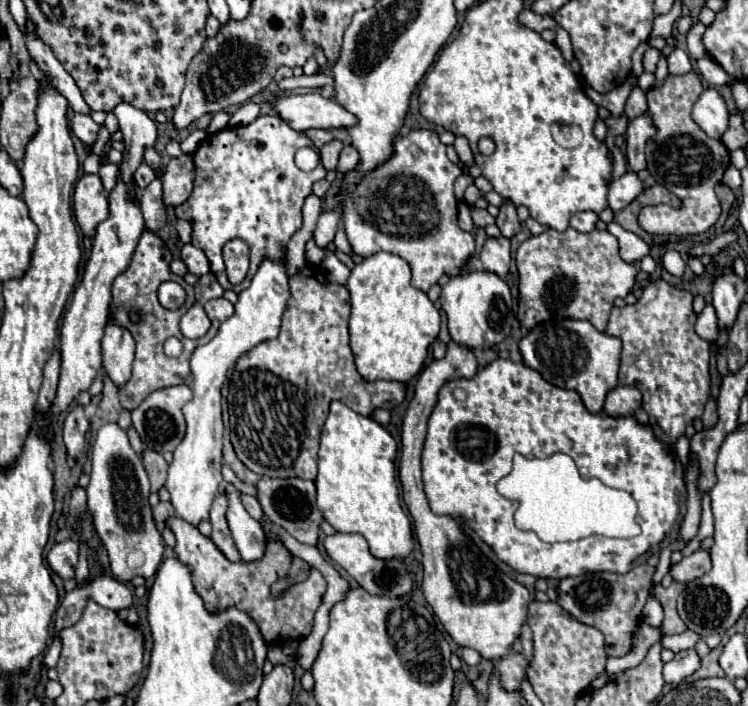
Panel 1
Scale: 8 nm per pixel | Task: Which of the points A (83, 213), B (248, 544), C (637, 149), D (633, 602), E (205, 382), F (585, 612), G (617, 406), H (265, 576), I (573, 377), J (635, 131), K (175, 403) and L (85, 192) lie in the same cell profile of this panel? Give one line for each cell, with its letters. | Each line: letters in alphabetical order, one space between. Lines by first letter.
A L
B
C J
D F
E
G
H
I
K

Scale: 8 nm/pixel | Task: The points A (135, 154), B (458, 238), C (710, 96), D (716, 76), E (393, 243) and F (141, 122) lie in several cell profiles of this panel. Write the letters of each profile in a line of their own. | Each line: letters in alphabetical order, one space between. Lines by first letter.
A F
B E
C
D

